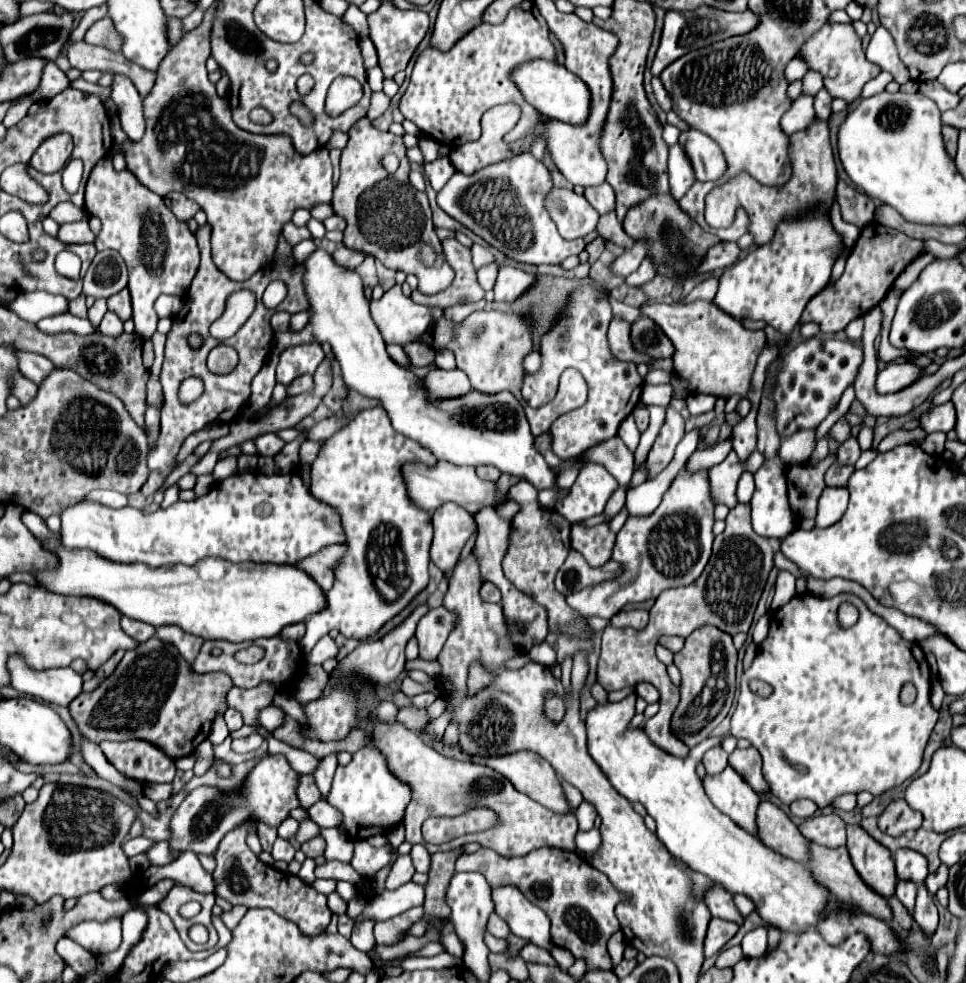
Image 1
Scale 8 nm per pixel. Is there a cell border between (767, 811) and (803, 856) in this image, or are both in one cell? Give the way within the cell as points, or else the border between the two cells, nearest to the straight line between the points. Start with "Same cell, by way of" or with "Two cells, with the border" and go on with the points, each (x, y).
Same cell, by way of (780, 833)

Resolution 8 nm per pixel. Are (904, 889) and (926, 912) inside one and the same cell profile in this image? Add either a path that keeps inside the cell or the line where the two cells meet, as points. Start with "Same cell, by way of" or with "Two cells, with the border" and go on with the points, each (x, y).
Two cells, with the border (913, 917), (918, 892), (918, 885)

